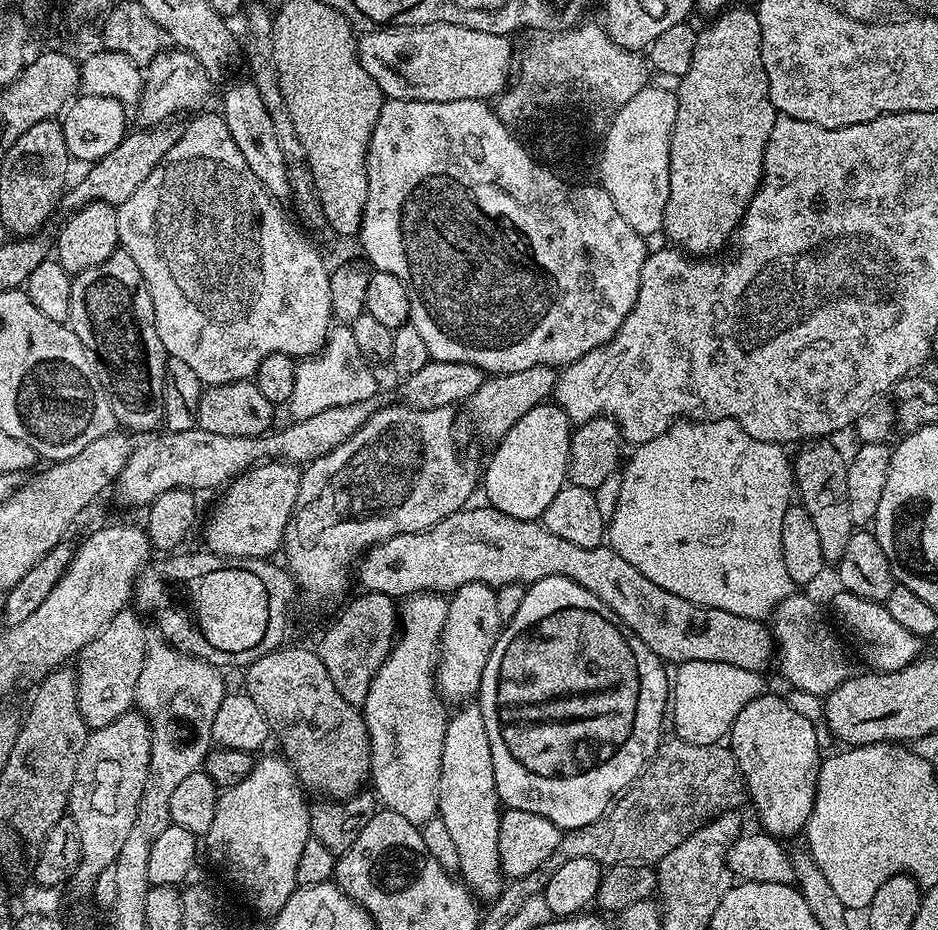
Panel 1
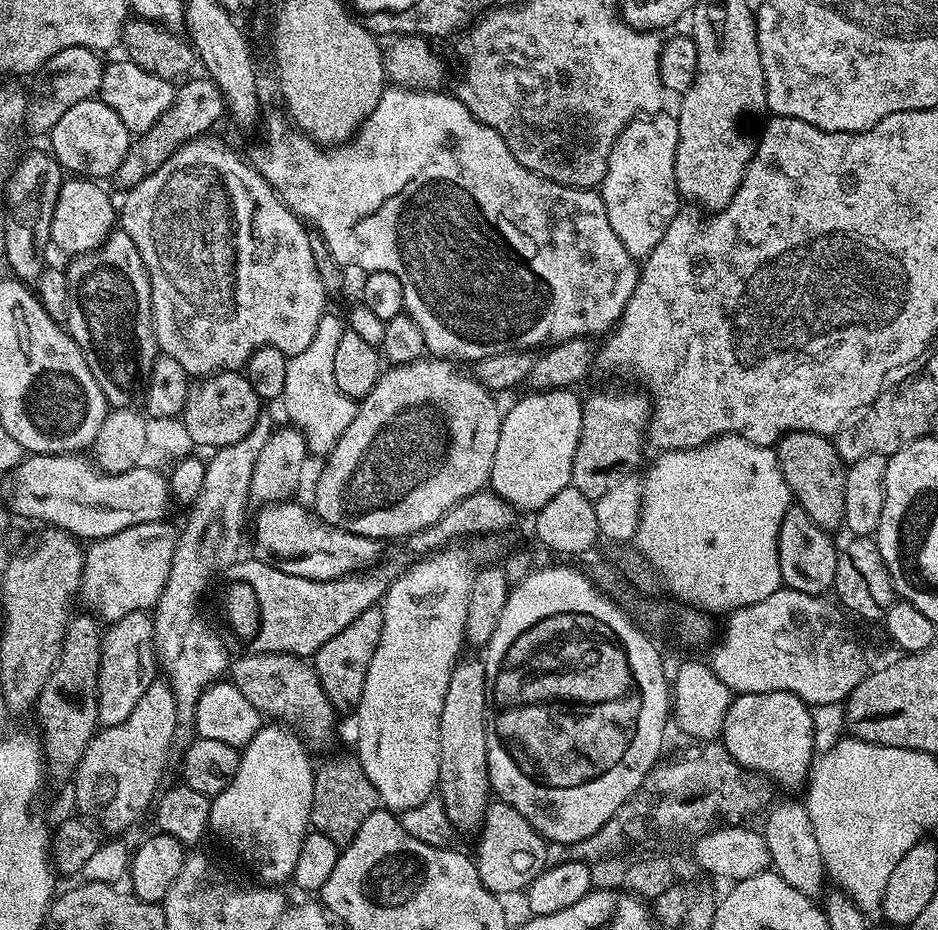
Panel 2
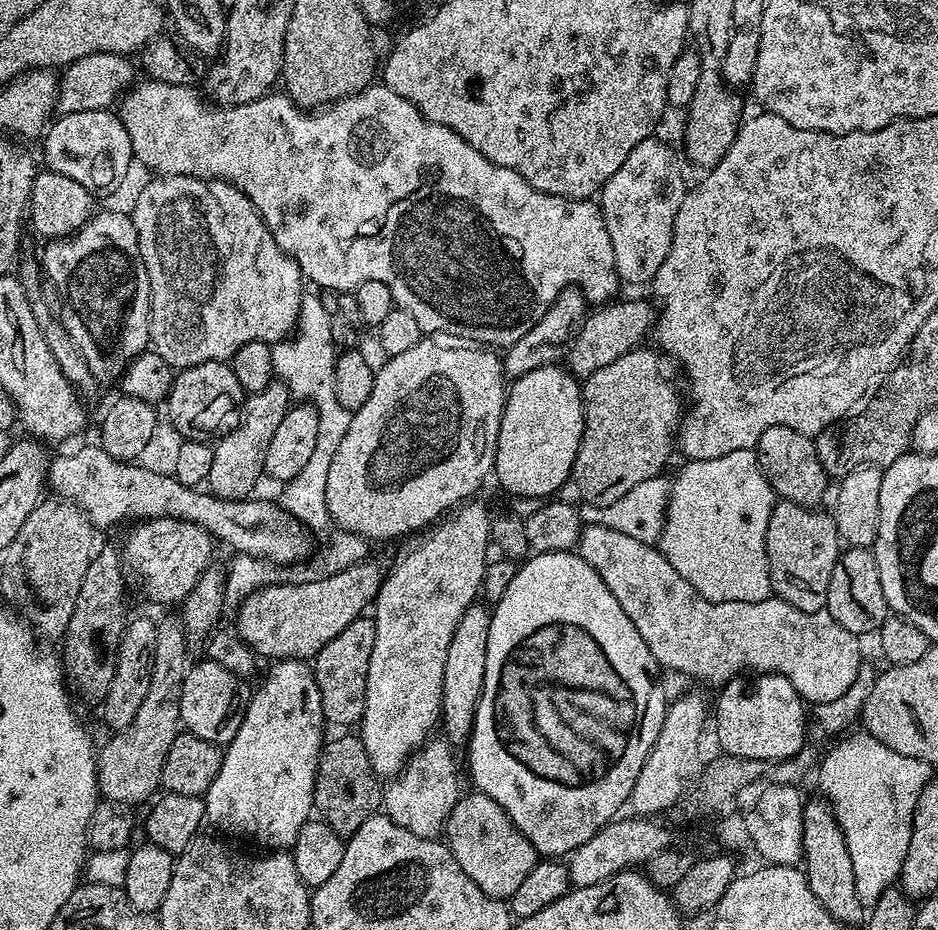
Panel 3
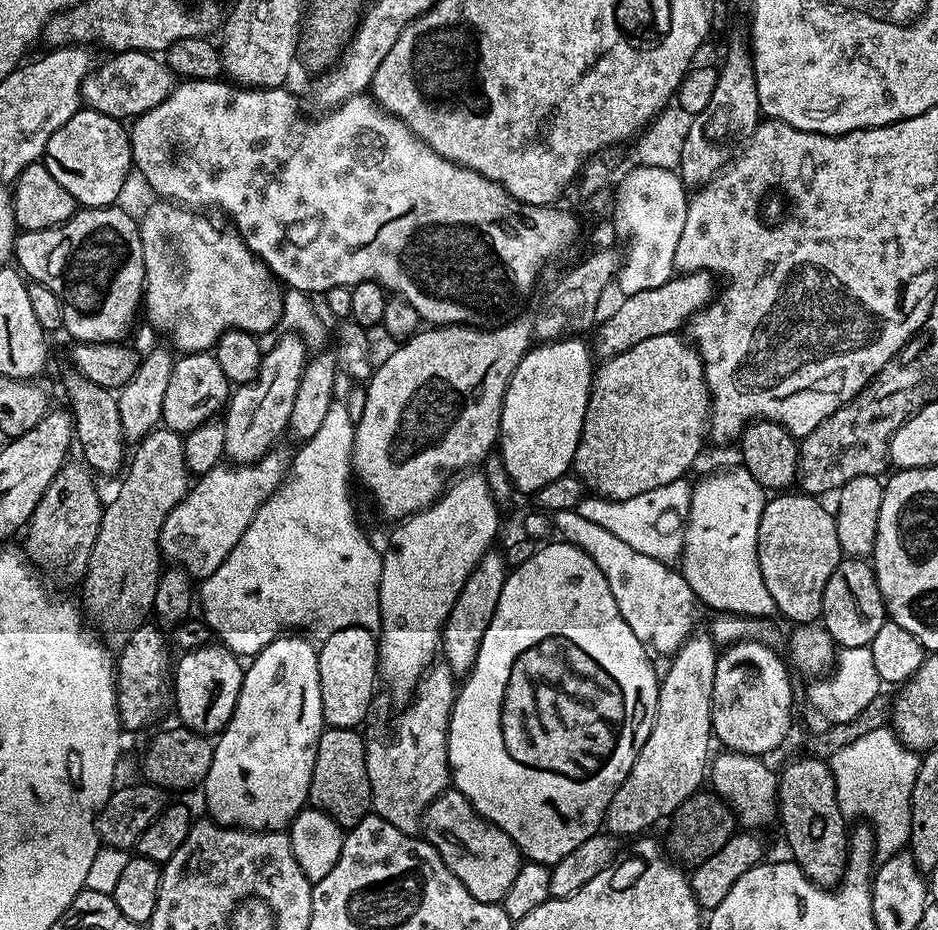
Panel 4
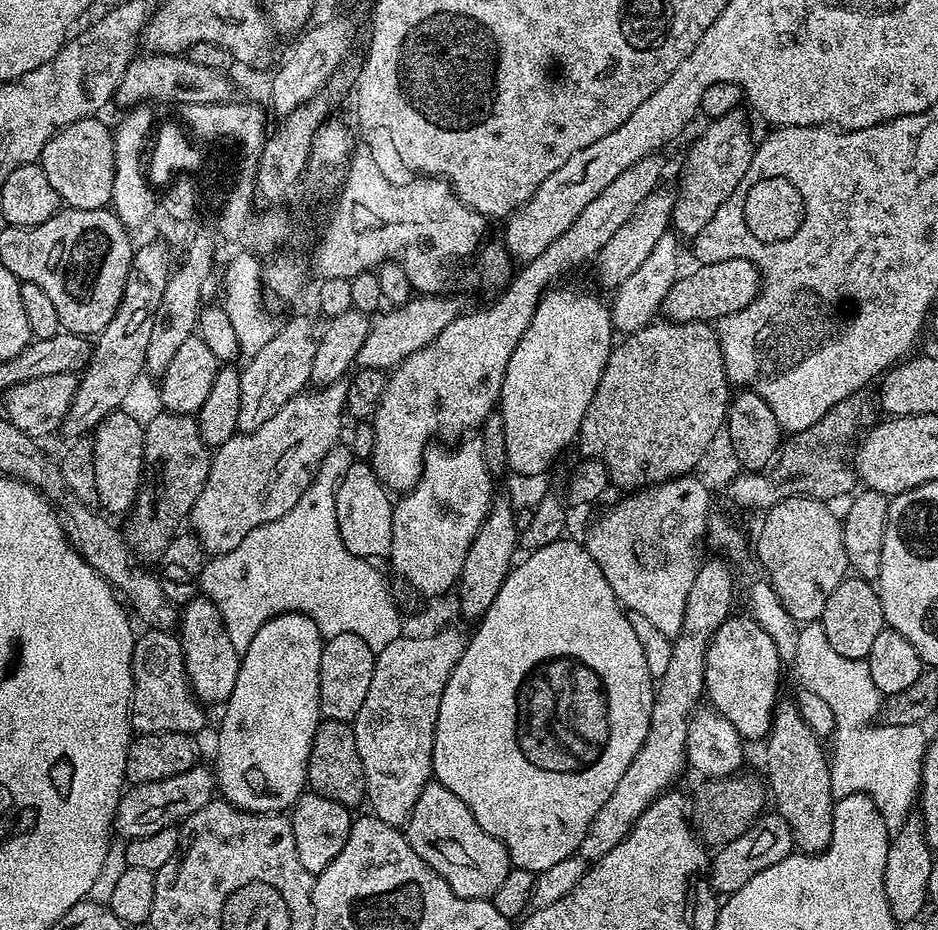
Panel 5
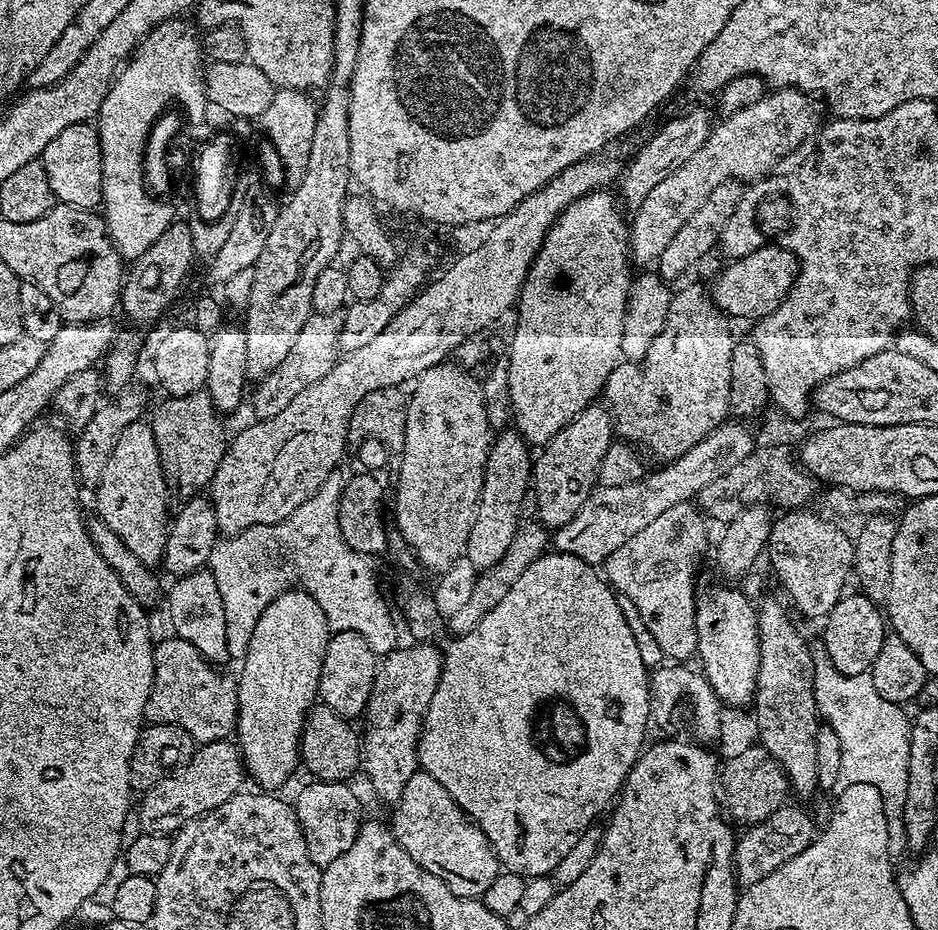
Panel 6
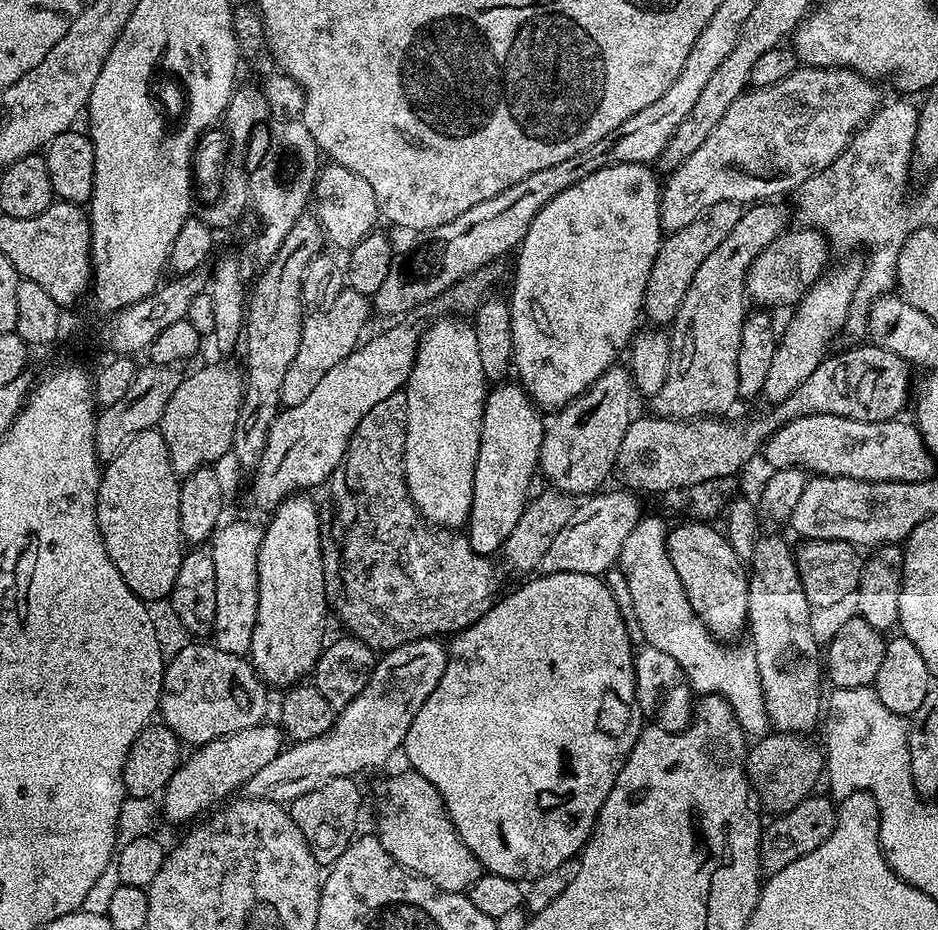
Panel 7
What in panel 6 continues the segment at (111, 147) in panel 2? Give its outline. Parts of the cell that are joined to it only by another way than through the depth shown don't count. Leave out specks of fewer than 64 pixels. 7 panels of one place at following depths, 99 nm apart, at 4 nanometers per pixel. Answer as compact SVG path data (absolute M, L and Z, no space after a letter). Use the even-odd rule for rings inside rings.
M91 123L66 126L66 130L46 146L42 163L46 178L50 178L50 190L54 190L59 203L89 210L101 203L102 150L99 131Z

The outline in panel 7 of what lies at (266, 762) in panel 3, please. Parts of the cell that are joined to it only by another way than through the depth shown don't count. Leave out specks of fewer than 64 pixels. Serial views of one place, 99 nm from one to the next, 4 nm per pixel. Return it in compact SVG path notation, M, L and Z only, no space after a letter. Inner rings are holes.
M297 494L287 496L285 500L272 513L272 521L269 522L268 528L263 529L264 537L260 543L258 550L258 614L256 615L256 625L254 626L254 638L252 639L252 651L250 653L250 663L256 669L257 674L265 685L273 686L277 684L280 690L287 689L289 686L299 684L305 679L304 676L315 669L321 652L326 647L326 639L324 640L324 623L328 620L328 592L324 589L326 577L324 574L324 553L325 545L320 545L320 512L316 509L316 504L311 500L311 495Z

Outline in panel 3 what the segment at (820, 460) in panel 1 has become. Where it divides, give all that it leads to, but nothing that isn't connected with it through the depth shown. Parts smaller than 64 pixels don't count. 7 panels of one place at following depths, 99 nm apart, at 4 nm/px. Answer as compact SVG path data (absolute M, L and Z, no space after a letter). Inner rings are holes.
M770 426L762 438L758 438L754 451L758 466L762 474L766 474L777 497L801 504L804 508L816 508L819 505L830 477L822 462L818 462L818 450L813 437L798 430L790 430L790 426Z

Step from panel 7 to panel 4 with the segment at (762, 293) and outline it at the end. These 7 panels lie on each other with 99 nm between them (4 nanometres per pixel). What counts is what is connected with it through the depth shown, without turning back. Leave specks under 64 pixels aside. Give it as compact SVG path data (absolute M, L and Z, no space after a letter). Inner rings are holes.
M686 272L667 280L662 286L654 286L654 290L642 290L642 294L623 297L619 301L621 304L605 320L603 317L595 325L595 355L600 358L617 356L630 350L630 346L638 346L638 342L646 342L646 338L679 333L695 312L702 311L707 304L712 303L718 292L718 284L715 282L711 272Z

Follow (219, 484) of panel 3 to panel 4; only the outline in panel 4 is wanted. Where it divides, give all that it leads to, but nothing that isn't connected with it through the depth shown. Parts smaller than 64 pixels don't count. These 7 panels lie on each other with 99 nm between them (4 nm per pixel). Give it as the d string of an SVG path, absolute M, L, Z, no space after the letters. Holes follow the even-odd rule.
M298 335L284 336L272 349L264 352L258 378L249 384L239 385L229 395L222 423L226 434L224 455L231 463L253 464L273 451L278 442L276 439L288 432L290 410L294 410L294 398L298 394L298 382L302 382L304 365L309 359L309 349Z

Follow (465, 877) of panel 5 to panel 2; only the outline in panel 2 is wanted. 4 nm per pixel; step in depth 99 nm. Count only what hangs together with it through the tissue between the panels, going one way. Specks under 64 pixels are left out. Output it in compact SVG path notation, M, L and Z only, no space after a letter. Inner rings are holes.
M497 799L489 803L475 840L474 859L478 874L484 885L497 894L523 893L528 884L534 882L534 878L538 878L538 874L550 863L549 841L540 836L538 830L534 830L534 826L530 826L530 822L526 822L526 818L522 818L522 814L518 814L518 810L514 810L514 806L505 800Z

